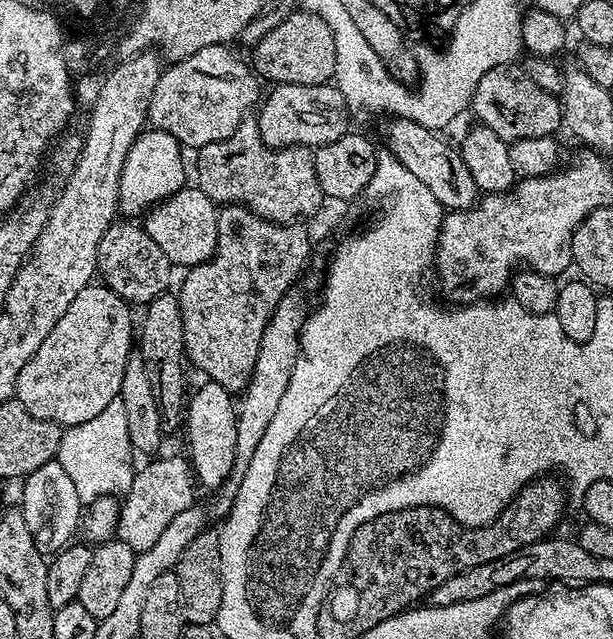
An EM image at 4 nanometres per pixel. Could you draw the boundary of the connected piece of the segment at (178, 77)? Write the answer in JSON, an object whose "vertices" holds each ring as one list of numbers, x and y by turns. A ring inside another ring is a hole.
{"vertices":[[222,44,206,46,190,58,169,63,161,71,148,103,151,127,170,134,182,146,189,144,192,150,230,138,241,122,249,119,248,111,257,107,262,96,255,71,230,49]]}

